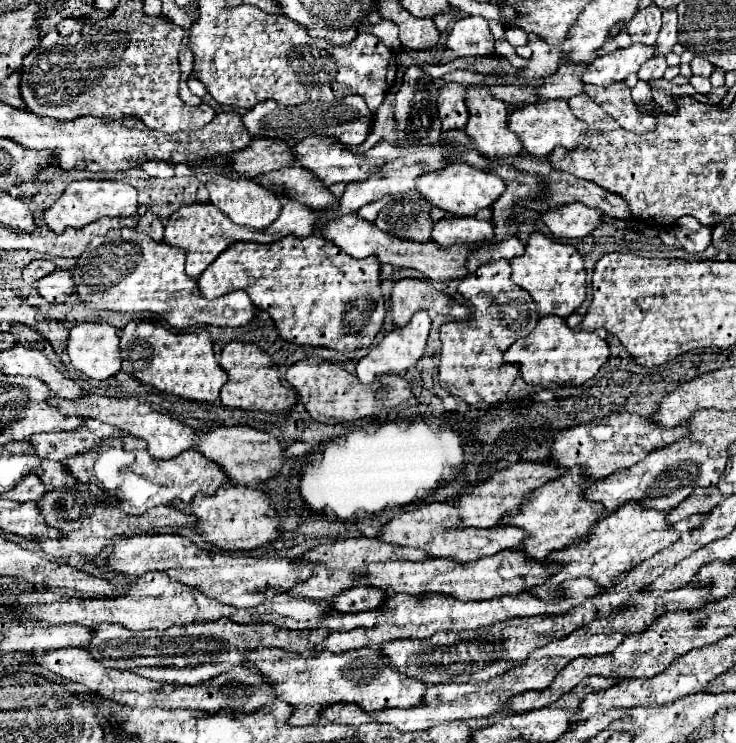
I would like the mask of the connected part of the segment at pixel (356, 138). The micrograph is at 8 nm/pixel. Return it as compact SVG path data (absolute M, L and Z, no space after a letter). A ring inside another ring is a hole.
M347 96L343 100L335 100L331 104L323 102L305 102L299 106L281 106L275 100L267 100L257 104L243 116L243 124L251 136L267 136L267 138L287 138L287 140L303 140L303 136L327 134L335 136L343 144L363 144L371 132L373 112L369 112L365 100L361 96Z

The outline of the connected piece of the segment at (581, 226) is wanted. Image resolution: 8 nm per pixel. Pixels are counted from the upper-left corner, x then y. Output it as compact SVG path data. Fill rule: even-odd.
M575 202L543 212L543 222L555 238L583 238L601 222L601 210Z

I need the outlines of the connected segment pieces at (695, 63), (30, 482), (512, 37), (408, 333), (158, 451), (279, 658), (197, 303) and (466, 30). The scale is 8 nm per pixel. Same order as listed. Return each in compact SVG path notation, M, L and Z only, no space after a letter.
M695 56L695 58L691 60L689 66L691 66L691 72L697 74L697 76L705 76L705 78L709 78L711 72L713 72L713 66L711 66L707 60L703 60L701 56Z
M27 474L13 490L5 492L3 496L9 500L17 500L17 502L27 502L27 500L41 500L45 496L45 484L39 476L35 474Z
M505 28L505 38L507 38L509 44L513 44L513 46L523 46L523 44L527 44L527 34L523 32L523 28Z
M417 312L411 322L403 328L393 328L377 346L371 348L371 352L367 356L363 356L357 362L357 370L355 376L363 382L369 384L373 382L375 376L379 374L401 374L405 370L409 370L411 366L415 366L425 352L425 344L427 344L427 336L429 336L429 328L431 328L431 320L427 316L427 312Z
M85 394L77 400L63 400L57 396L51 396L47 400L51 406L55 406L61 414L77 414L83 418L97 418L101 422L107 422L111 426L117 426L121 430L127 430L129 434L143 438L149 446L149 454L161 460L171 460L175 456L179 456L181 452L195 448L195 438L199 438L199 434L195 432L195 428L185 426L179 420L173 420L165 414L159 414L155 410L151 410L147 404L139 404L133 398L107 398L107 396L97 396L97 394Z
M365 646L339 654L321 650L313 656L301 656L281 648L259 648L247 654L247 664L267 676L267 680L275 684L275 694L295 708L291 716L293 726L319 722L323 718L323 708L337 702L355 702L367 712L375 712L379 708L415 708L423 704L423 692L429 686L421 680L403 676L403 672L393 668L381 646Z
M119 228L109 230L105 236L95 236L87 250L77 258L77 266L71 270L77 294L83 302L97 310L115 310L115 312L153 312L159 314L163 320L167 320L175 328L189 328L199 324L211 324L211 326L245 326L255 318L255 306L249 300L247 292L235 290L229 296L221 296L215 300L207 300L199 294L197 280L189 278L183 270L187 252L183 248L171 248L169 244L155 242L147 234L137 232L135 228Z
M467 16L457 20L447 34L445 50L453 52L455 56L491 54L493 42L495 38L487 26L487 20L481 16Z

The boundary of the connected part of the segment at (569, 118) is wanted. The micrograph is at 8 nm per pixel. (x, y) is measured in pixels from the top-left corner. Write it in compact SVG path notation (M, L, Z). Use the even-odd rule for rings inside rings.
M543 100L537 104L525 104L523 108L511 112L509 128L521 138L523 148L539 160L547 160L547 156L555 150L555 146L577 148L587 132L587 124L573 116L565 100Z

